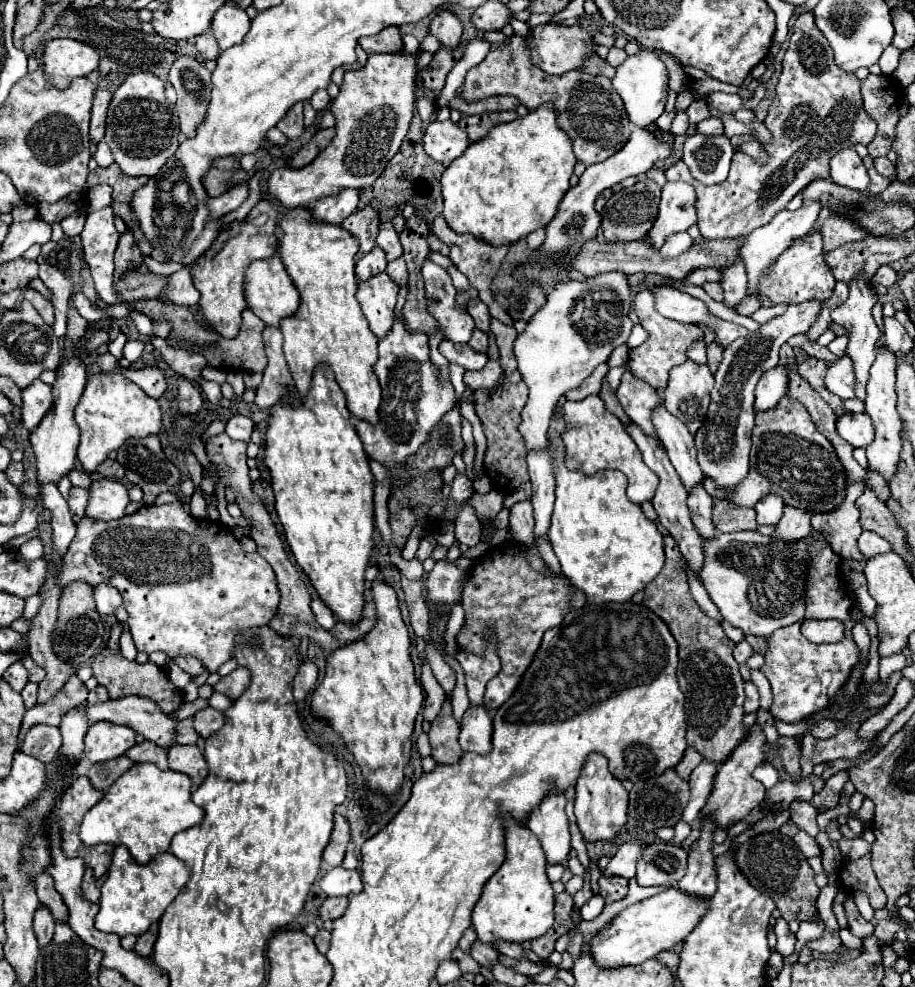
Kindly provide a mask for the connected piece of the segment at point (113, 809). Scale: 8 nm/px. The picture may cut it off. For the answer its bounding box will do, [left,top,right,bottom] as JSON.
[80,763,204,865]

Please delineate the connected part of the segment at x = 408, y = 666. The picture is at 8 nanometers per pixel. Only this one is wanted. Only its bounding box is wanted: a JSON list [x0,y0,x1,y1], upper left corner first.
[312,579,424,797]

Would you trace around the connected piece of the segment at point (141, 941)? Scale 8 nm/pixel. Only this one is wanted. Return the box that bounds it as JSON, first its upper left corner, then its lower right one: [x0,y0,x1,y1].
[134,923,158,957]

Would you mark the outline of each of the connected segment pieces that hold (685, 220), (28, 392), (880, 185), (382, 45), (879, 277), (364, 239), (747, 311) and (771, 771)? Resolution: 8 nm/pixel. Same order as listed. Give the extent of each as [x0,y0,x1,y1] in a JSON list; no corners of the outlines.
[[646,183,694,249],[22,379,52,429],[868,169,890,195],[358,25,402,53],[874,265,898,287],[342,207,380,259],[734,295,762,317],[754,763,778,789]]

